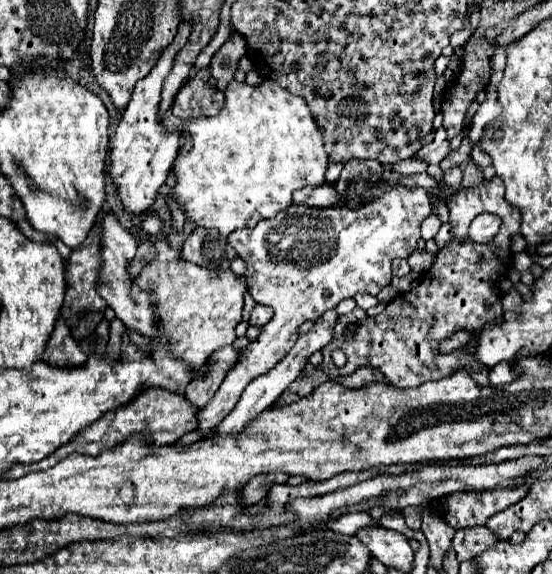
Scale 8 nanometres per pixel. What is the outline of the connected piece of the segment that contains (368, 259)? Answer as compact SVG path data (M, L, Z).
M397 185L389 191L385 191L381 197L373 199L367 205L361 205L359 209L349 207L309 207L305 203L293 203L289 209L277 213L277 217L269 221L259 221L255 229L239 229L237 233L231 233L227 239L237 249L239 257L247 263L245 279L249 285L251 297L269 297L269 307L275 311L275 317L269 321L269 325L263 327L259 339L251 341L243 353L241 361L227 373L225 381L217 389L215 397L199 411L199 429L207 431L215 425L219 425L231 409L237 405L241 393L245 387L259 377L261 373L267 373L273 369L295 345L297 341L297 327L305 321L315 321L325 313L327 309L335 309L343 299L355 297L359 291L367 291L371 295L377 295L385 285L391 283L391 261L395 257L407 259L415 249L417 241L421 239L419 227L421 221L431 215L431 199L427 189L407 189L403 185Z

